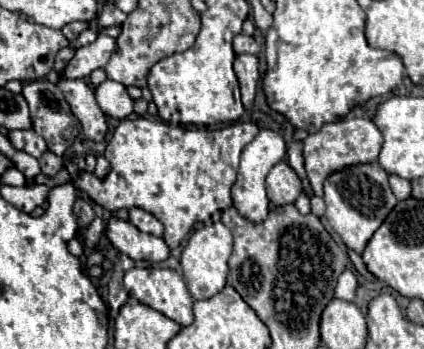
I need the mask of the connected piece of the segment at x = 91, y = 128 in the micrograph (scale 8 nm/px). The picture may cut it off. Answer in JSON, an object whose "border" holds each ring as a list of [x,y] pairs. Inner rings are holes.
{"border":[[[60,78],[58,88],[66,96],[72,114],[80,120],[84,136],[94,142],[102,142],[106,138],[108,124],[104,112],[96,104],[92,88],[84,80],[66,80],[66,78]]]}

